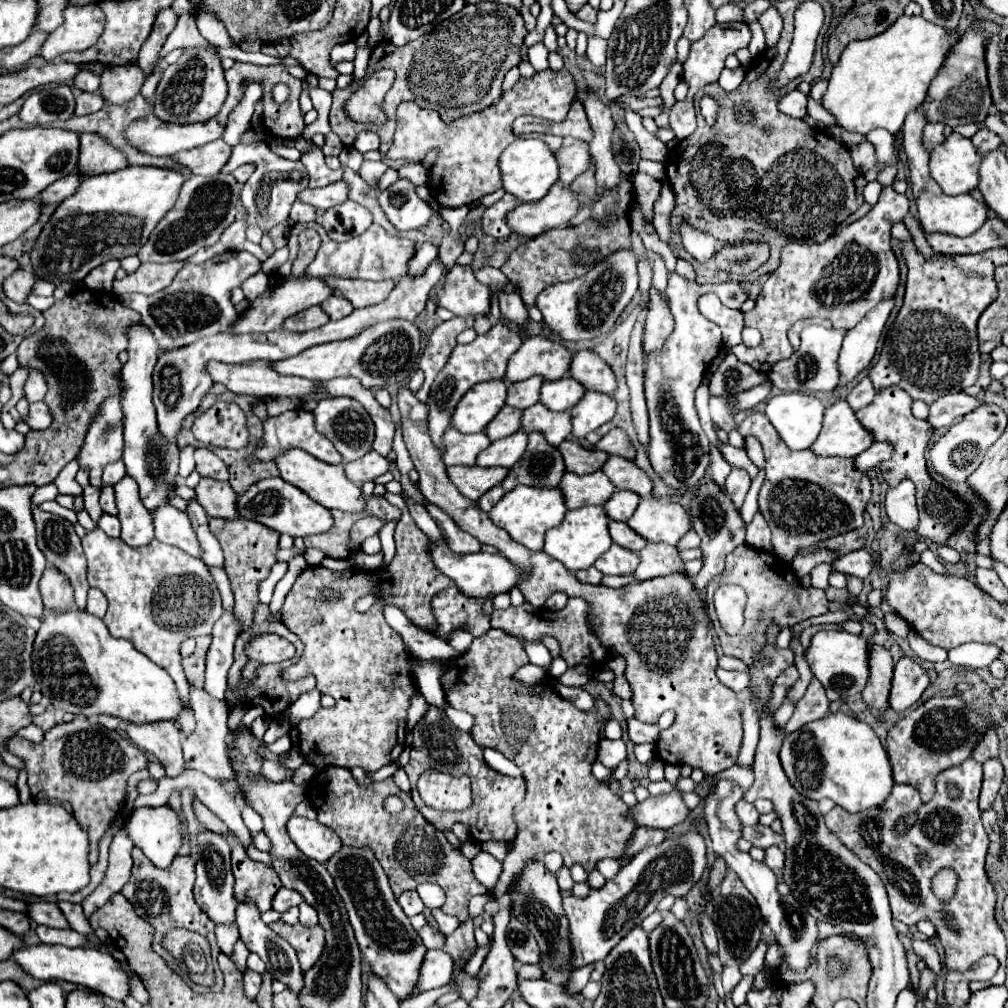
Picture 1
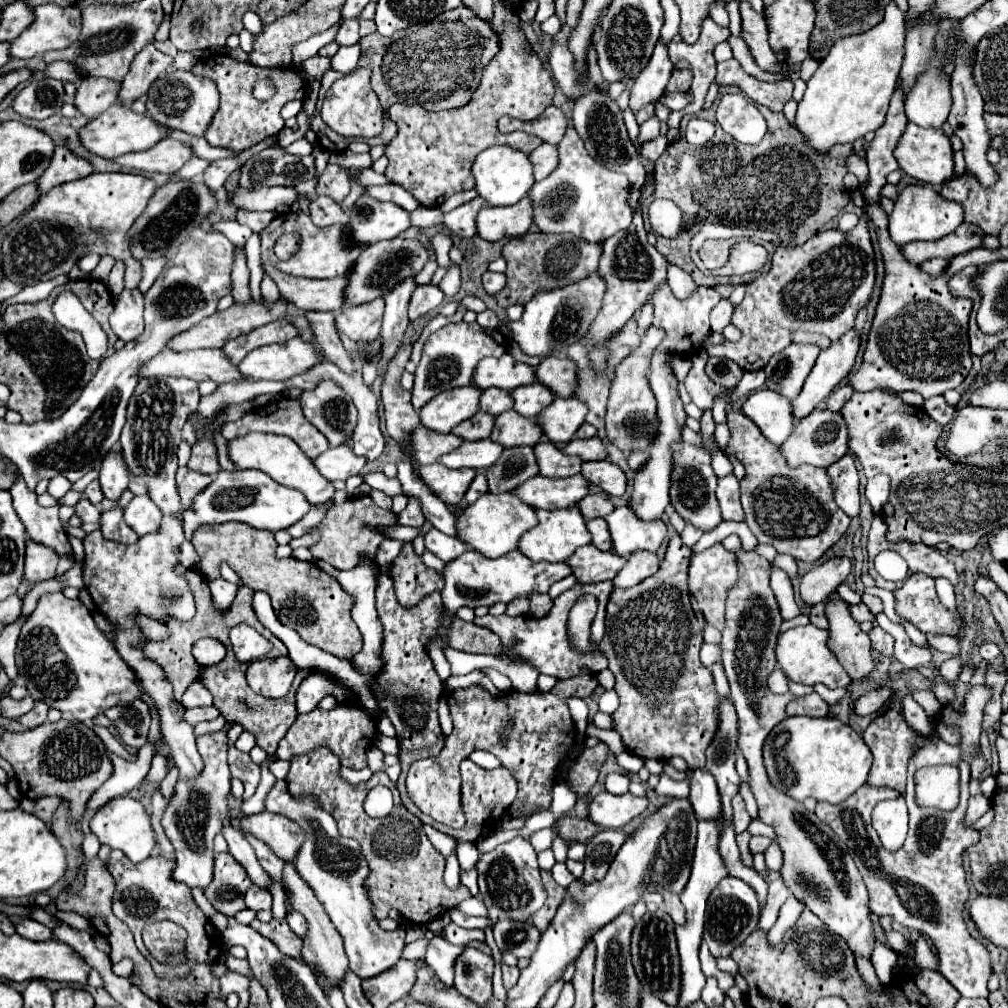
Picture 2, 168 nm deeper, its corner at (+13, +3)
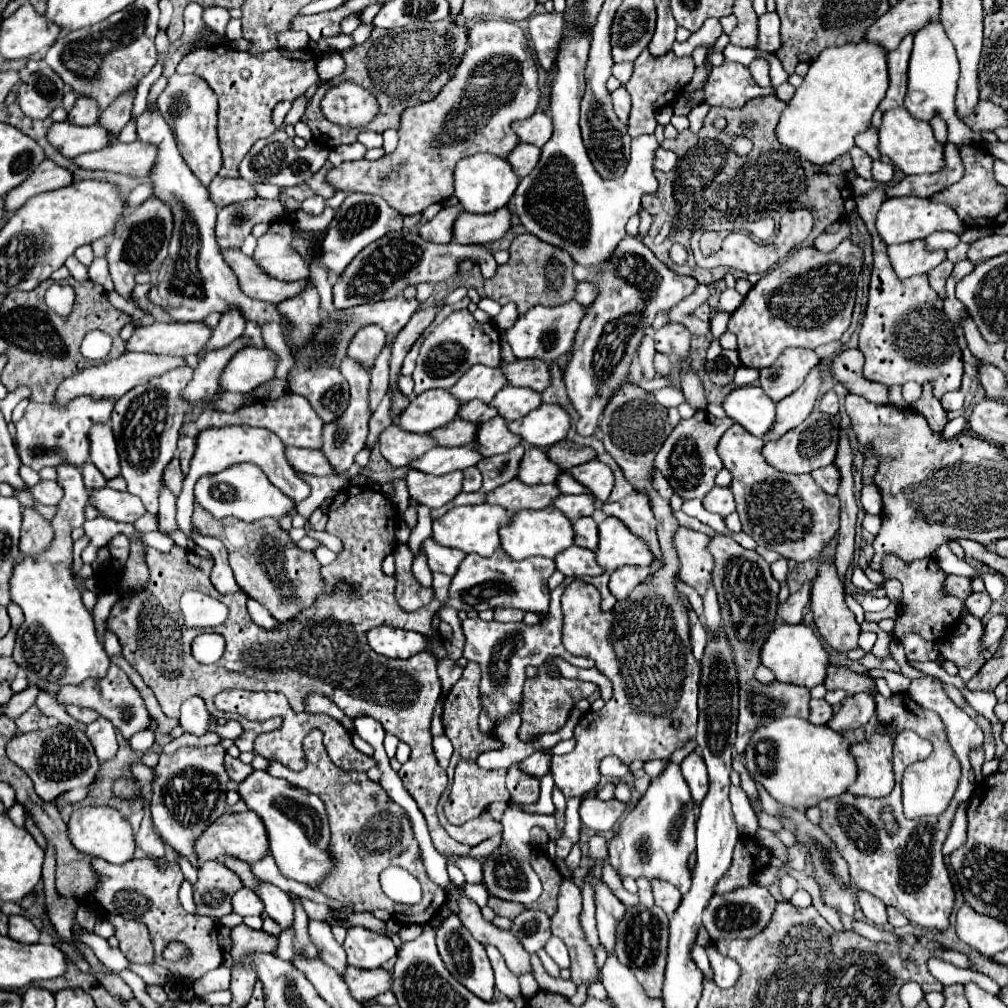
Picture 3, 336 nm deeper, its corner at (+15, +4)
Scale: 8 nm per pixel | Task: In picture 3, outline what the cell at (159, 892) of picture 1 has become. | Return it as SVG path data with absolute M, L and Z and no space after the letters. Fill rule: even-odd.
M95 857L93 869L101 877L99 889L95 893L101 907L107 913L135 919L135 921L147 925L151 943L155 947L155 963L167 967L177 979L183 977L183 981L193 983L201 975L205 975L207 971L219 967L223 963L223 951L217 941L215 921L209 917L201 917L201 915L189 915L189 913L185 913L185 909L179 903L177 893L179 893L179 887L185 877L183 877L179 863L173 857L167 861L165 867L159 867L155 857L131 859L129 863L123 863L123 865L113 865L101 857ZM141 919L145 919L145 921L141 921ZM147 919L149 919L149 923L147 923ZM171 941L185 943L191 951L191 959L183 961L183 963L165 963L161 953L167 947L167 943L171 943Z

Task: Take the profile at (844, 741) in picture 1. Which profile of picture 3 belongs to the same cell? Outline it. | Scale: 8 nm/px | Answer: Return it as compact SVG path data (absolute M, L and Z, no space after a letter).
M781 717L753 733L745 761L751 777L759 781L775 801L803 811L821 799L847 793L855 783L859 769L849 747L849 739L827 725L813 725L801 717Z

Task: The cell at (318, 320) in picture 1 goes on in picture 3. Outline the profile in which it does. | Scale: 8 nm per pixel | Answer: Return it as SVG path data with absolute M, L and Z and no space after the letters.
M239 337L233 343L229 343L227 347L209 351L199 361L193 379L185 387L185 391L183 391L185 399L191 399L191 403L193 403L193 401L201 399L203 395L213 395L219 389L219 377L221 377L223 369L227 367L227 363L231 361L231 357L237 351L241 351L243 347L247 347L247 345L249 345L249 339L247 337Z

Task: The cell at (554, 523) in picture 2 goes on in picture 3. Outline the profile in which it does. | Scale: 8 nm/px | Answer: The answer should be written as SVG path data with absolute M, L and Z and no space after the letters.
M547 507L541 511L519 511L513 515L513 523L509 527L501 529L501 547L515 559L527 559L527 557L551 557L559 555L567 547L571 547L575 541L573 535L573 523L555 507Z

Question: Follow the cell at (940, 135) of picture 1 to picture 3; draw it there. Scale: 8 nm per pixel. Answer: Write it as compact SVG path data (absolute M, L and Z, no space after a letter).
M933 21L915 35L915 45L909 61L909 85L905 95L905 109L911 113L911 117L918 120L930 121L934 116L941 117L948 125L949 136L953 136L953 139L947 139L946 144L977 144L982 140L981 136L955 114L957 81L959 81L959 61L955 55L955 47L953 43L949 43L949 37L945 35L941 23Z

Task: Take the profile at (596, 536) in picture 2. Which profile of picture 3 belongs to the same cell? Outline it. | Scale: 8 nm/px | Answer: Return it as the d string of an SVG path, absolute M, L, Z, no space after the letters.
M581 517L573 523L575 527L575 545L579 543L599 543L599 531L597 531L597 523L593 521L593 517Z

